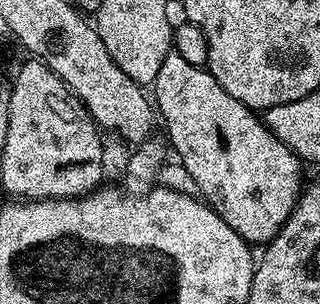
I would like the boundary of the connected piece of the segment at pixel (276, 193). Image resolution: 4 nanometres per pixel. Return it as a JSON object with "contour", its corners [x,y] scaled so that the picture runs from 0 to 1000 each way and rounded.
{"contour":[[[541,174],[519,188],[519,201],[506,201],[506,227],[494,227],[494,253],[469,280],[469,299],[497,388],[500,378],[513,388],[513,431],[550,493],[547,520],[581,556],[581,569],[606,582],[606,609],[634,664],[678,694],[706,740],[719,740],[719,753],[744,763],[778,806],[841,799],[875,763],[944,638],[944,526],[891,470],[869,464],[869,451],[838,434],[803,368],[719,319],[719,306],[681,280],[650,230],[594,214],[594,201],[578,201],[572,188]]]}

